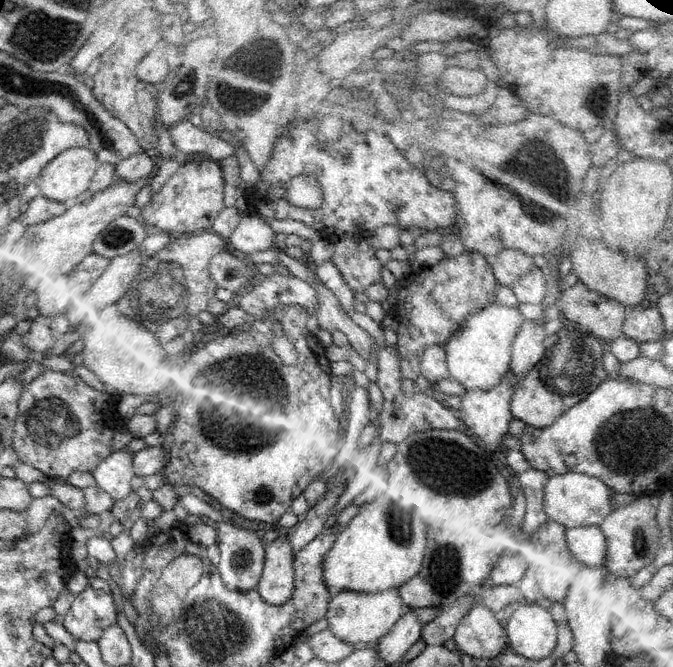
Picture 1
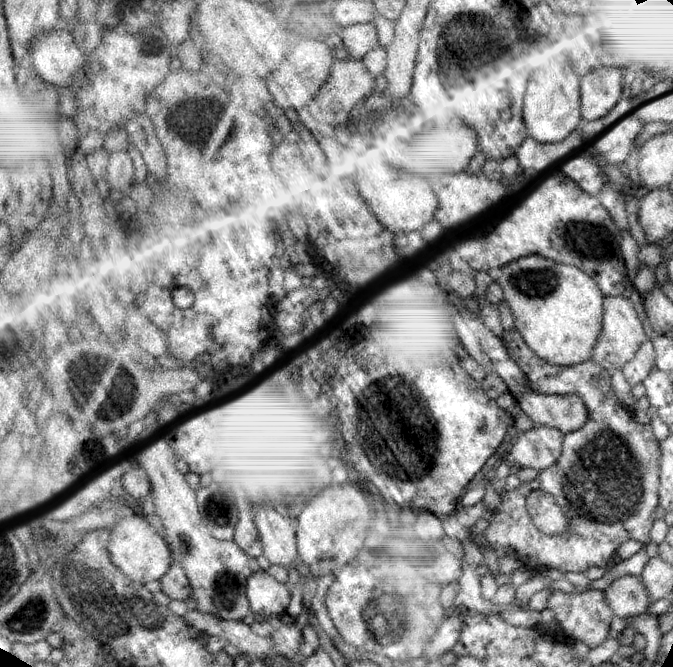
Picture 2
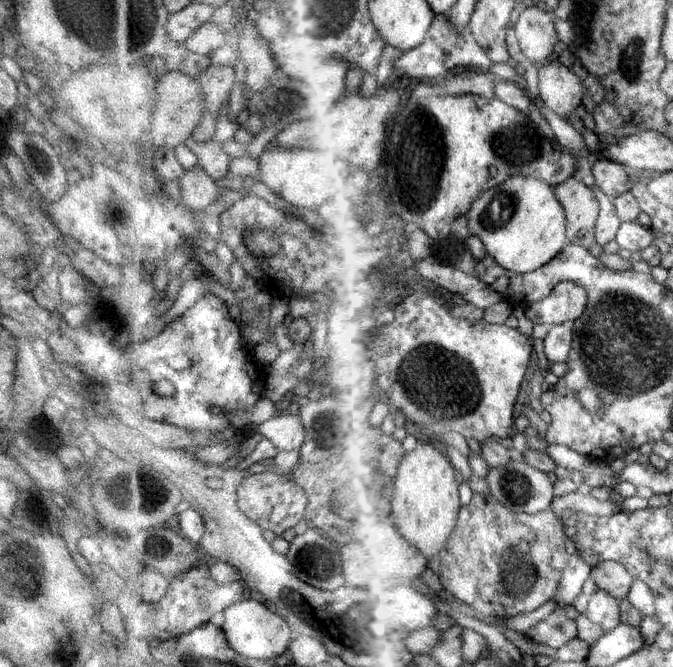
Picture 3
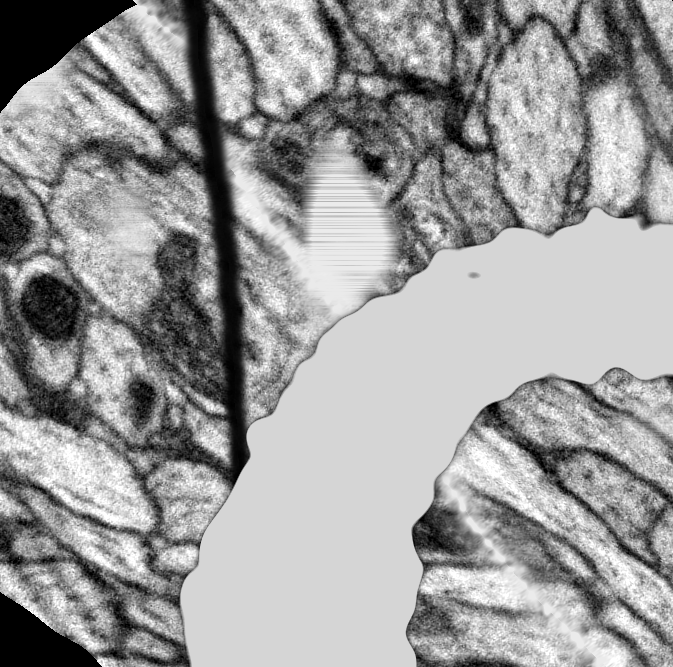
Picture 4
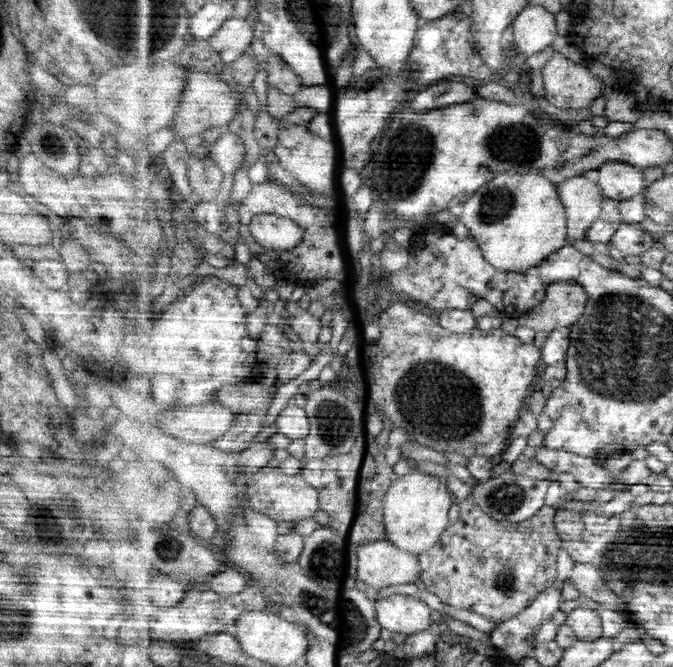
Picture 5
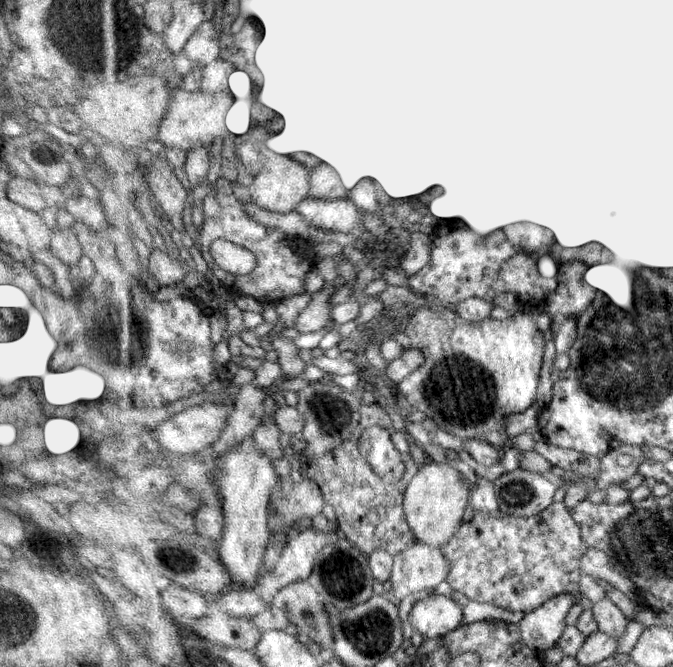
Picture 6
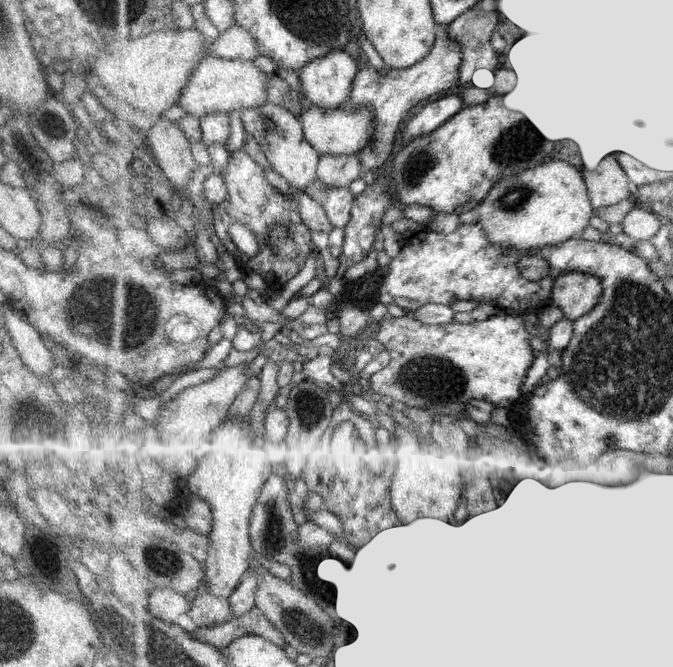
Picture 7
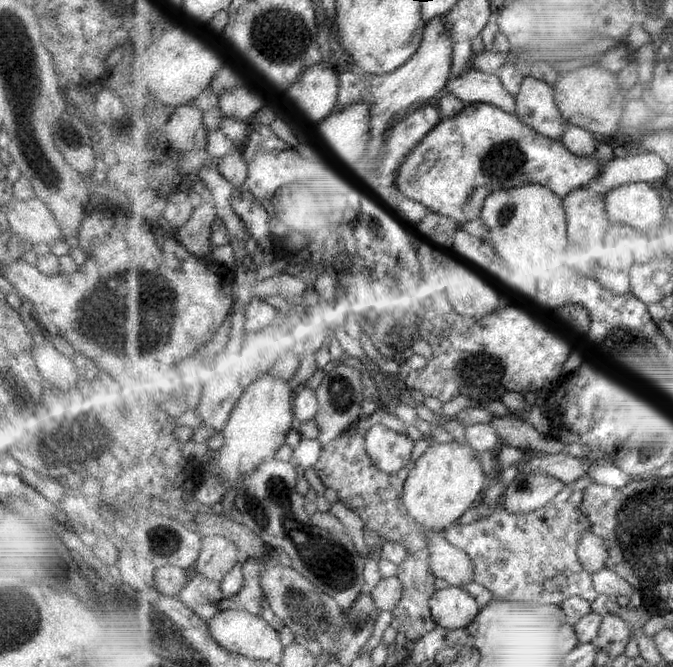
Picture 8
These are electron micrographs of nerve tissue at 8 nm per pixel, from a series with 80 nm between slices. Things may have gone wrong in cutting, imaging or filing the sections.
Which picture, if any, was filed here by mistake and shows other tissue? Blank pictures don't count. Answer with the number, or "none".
4

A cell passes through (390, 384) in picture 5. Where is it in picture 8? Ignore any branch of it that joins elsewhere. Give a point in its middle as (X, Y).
(524, 347)

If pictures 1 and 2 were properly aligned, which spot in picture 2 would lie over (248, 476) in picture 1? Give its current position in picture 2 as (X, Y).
(459, 441)

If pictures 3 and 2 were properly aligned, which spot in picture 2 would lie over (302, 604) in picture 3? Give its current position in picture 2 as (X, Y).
(187, 544)

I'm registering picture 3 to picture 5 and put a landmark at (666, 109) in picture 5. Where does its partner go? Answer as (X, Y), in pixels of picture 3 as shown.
(657, 114)

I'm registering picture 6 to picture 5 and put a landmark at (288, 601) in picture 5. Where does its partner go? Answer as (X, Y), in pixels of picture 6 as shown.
(309, 617)

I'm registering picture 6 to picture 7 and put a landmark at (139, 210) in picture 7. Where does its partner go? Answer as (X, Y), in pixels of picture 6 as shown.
(135, 228)

